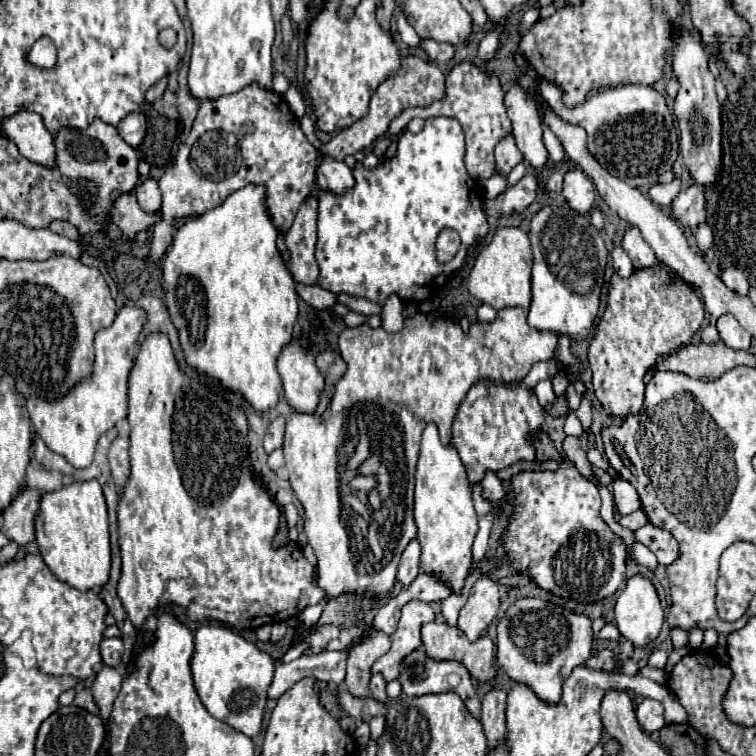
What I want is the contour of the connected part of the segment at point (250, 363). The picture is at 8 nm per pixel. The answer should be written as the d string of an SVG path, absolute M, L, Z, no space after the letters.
M247 185L243 189L237 189L233 191L231 195L227 195L227 199L219 205L219 207L213 207L209 211L205 211L203 215L199 217L191 217L187 219L179 229L177 233L173 235L173 243L171 247L167 249L165 257L163 257L163 289L165 289L165 303L167 303L167 309L169 309L169 315L171 315L171 321L173 325L177 327L179 331L179 341L181 341L181 347L185 351L185 357L187 357L187 365L195 367L197 371L201 373L207 373L209 377L215 377L221 381L223 387L231 389L231 391L237 391L241 393L249 403L251 407L257 411L257 413L265 413L269 411L271 407L277 405L277 399L279 399L279 393L281 393L281 377L277 373L277 357L281 353L281 347L287 345L291 339L293 339L293 331L295 331L295 321L297 321L297 291L295 291L295 281L293 281L293 275L289 273L285 261L281 259L281 253L277 249L277 227L273 225L271 221L271 215L269 215L269 209L267 209L267 189L263 185Z

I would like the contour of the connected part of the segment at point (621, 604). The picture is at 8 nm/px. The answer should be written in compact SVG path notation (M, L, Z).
M635 575L615 603L615 623L635 647L647 647L661 631L665 613L649 579Z

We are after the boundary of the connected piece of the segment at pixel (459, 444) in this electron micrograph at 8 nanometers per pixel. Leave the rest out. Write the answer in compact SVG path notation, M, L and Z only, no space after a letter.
M477 383L469 389L467 397L459 405L453 421L453 445L459 451L461 461L467 467L471 485L481 483L487 471L501 471L519 461L535 461L533 437L543 425L545 411L539 405L533 389L519 385L483 385Z

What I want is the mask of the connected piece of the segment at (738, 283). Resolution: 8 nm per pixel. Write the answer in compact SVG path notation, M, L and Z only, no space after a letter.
M725 267L725 269L721 269L719 277L721 277L721 281L723 281L731 291L735 291L737 295L747 295L749 283L747 283L745 275L743 275L739 269L735 269L735 267Z

